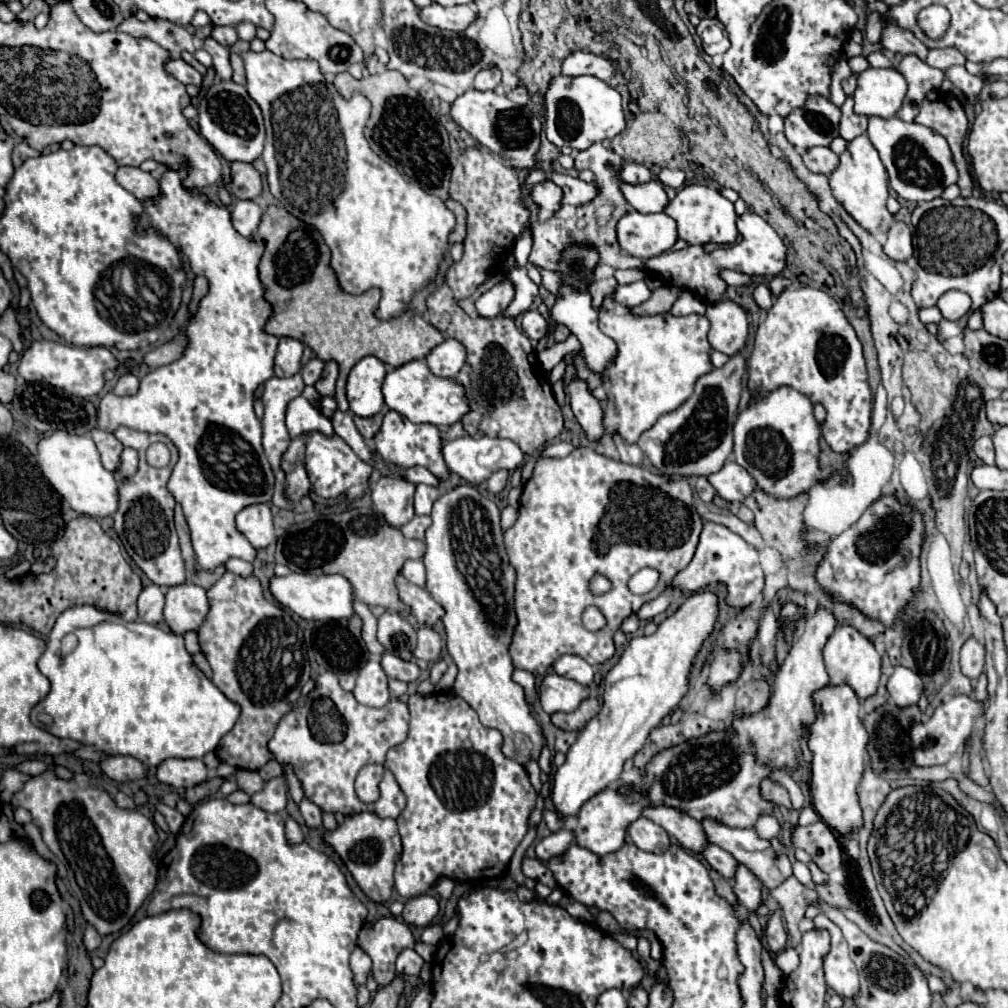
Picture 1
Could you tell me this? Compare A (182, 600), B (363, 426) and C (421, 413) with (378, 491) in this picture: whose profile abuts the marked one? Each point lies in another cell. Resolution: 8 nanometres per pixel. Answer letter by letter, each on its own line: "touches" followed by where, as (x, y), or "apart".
A: apart
B: apart
C: apart

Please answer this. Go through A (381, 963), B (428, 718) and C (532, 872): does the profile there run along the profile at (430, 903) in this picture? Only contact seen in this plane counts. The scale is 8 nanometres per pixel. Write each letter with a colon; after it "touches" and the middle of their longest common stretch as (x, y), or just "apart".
A: touches (404, 921)
B: touches (416, 895)
C: apart

